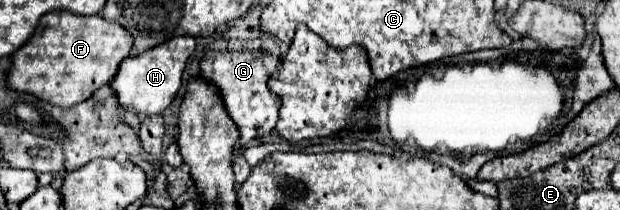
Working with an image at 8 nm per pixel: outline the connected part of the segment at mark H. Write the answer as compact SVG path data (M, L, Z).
M184 35L184 37L174 37L170 41L164 41L162 45L146 49L138 55L128 55L122 61L114 81L110 83L120 105L132 109L134 113L144 113L144 115L162 113L172 103L172 99L176 97L182 85L182 73L194 47L196 47L194 37Z

